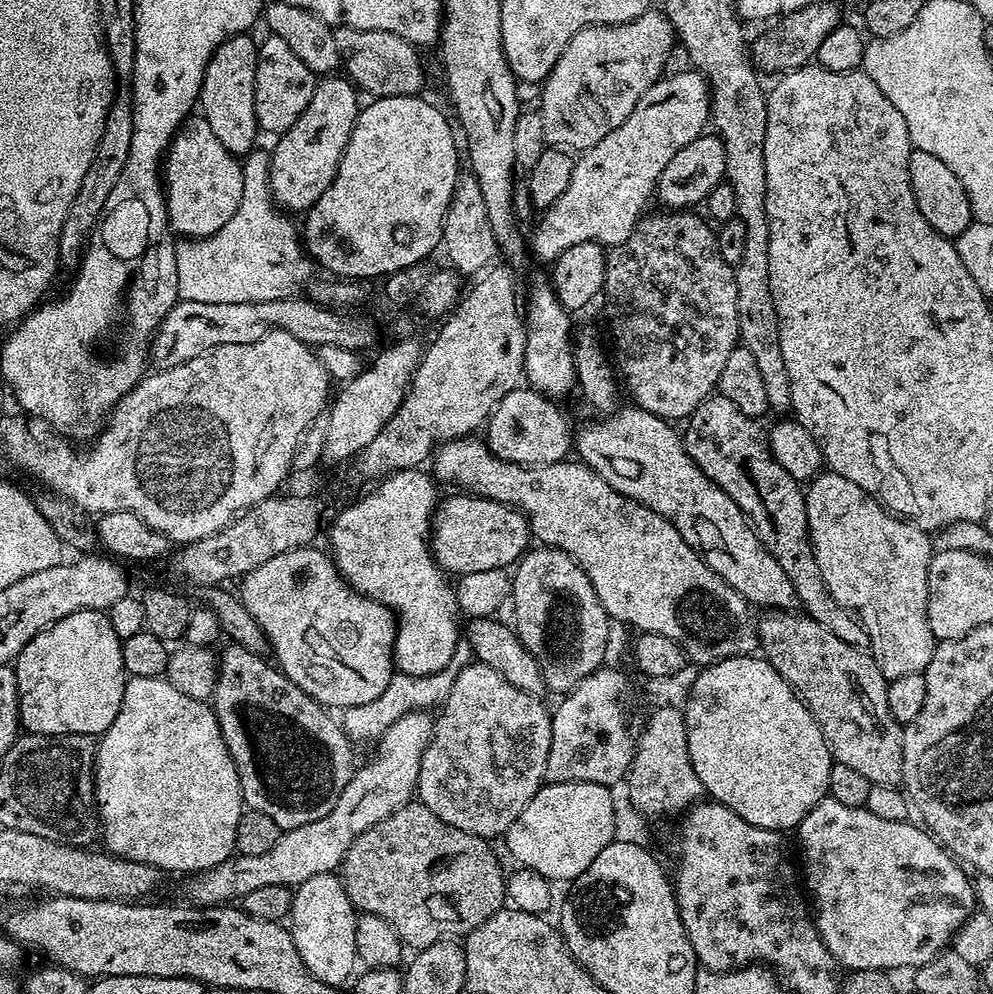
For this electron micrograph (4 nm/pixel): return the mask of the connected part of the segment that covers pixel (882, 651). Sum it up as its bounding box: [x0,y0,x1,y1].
[804,470,938,681]

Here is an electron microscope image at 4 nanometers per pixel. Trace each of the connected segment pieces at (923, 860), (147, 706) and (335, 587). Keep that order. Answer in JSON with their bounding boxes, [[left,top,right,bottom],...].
[[798,795,977,971],[96,676,246,874],[239,546,397,710]]

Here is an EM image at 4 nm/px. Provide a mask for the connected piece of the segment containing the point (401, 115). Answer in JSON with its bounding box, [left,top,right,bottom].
[302,95,462,282]

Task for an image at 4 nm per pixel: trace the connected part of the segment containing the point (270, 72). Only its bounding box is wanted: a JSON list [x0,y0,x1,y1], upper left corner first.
[254,34,317,134]

